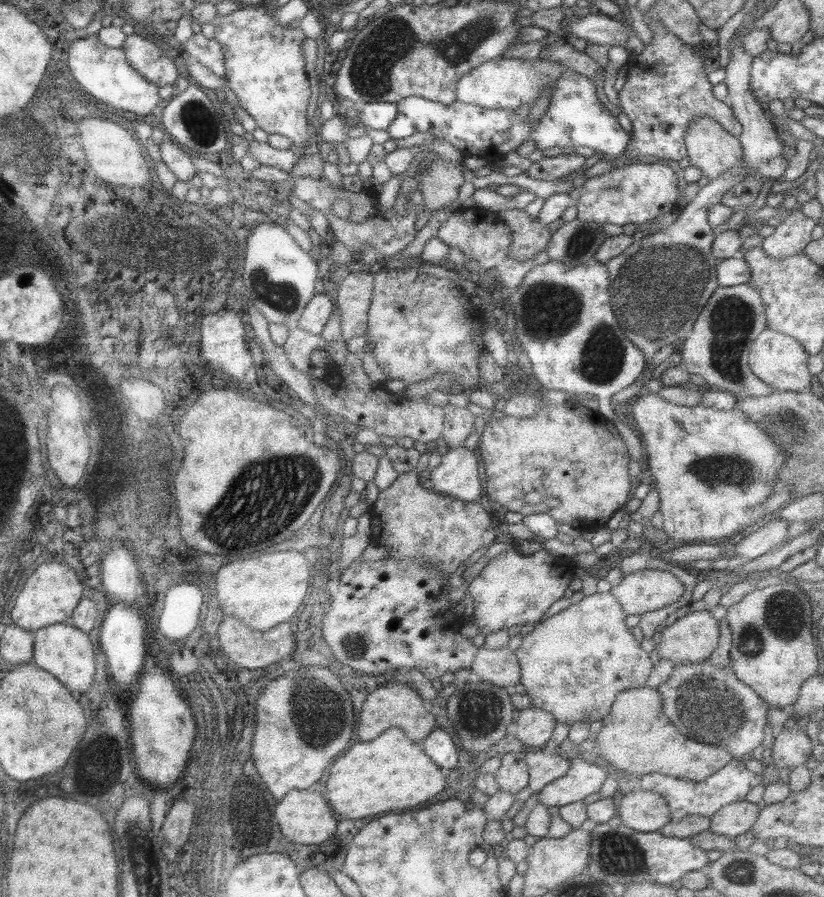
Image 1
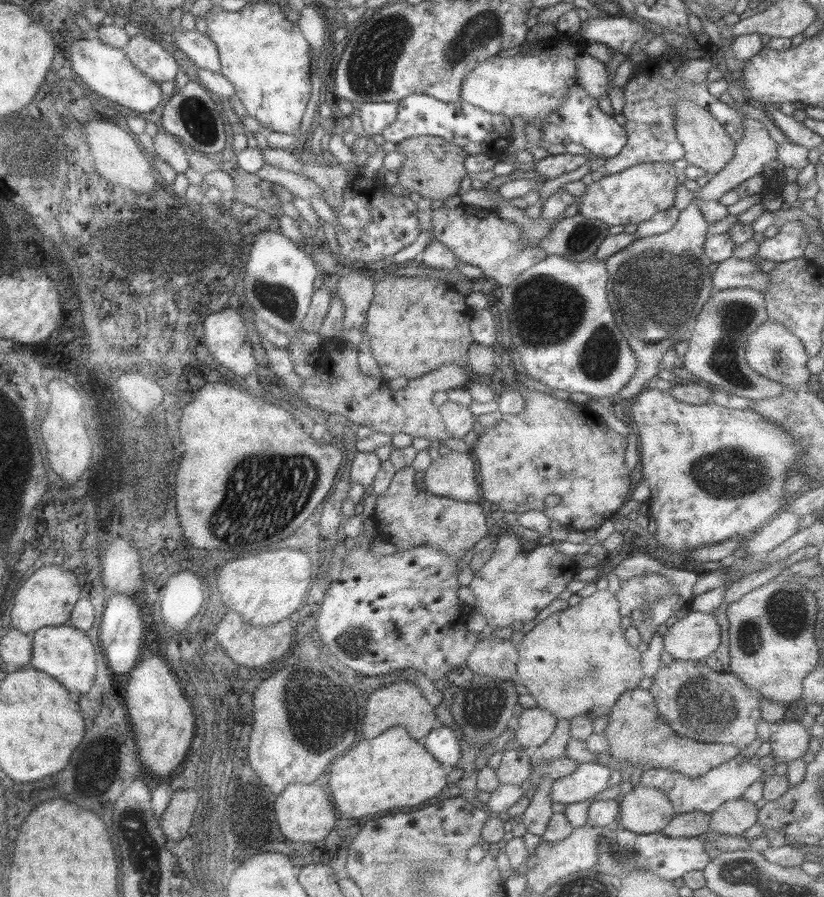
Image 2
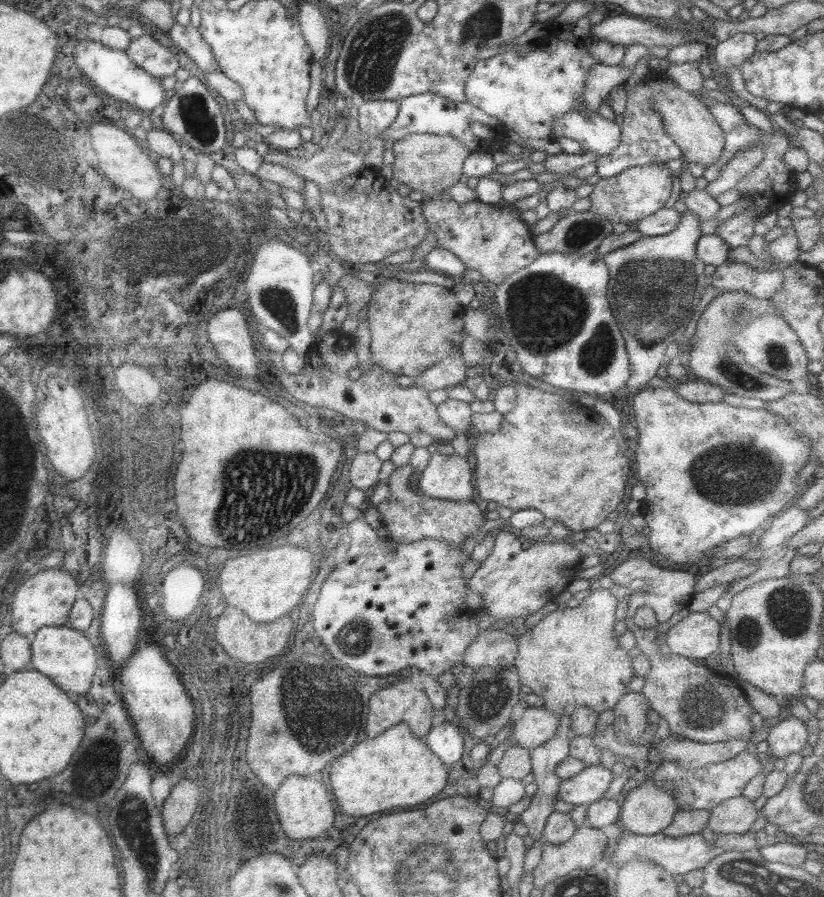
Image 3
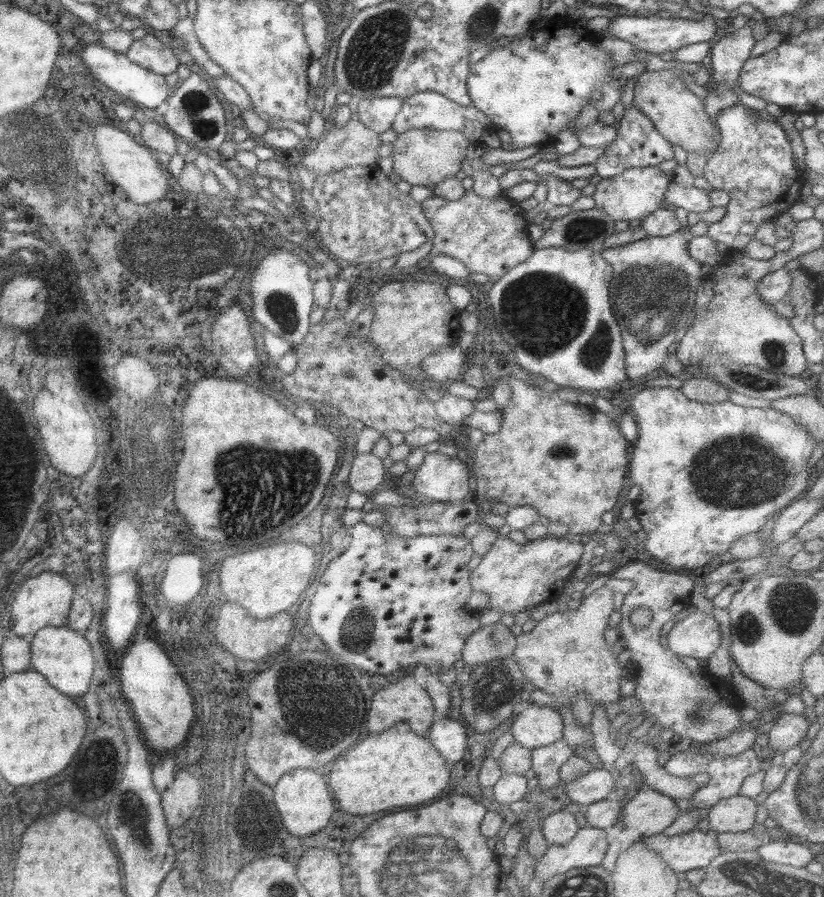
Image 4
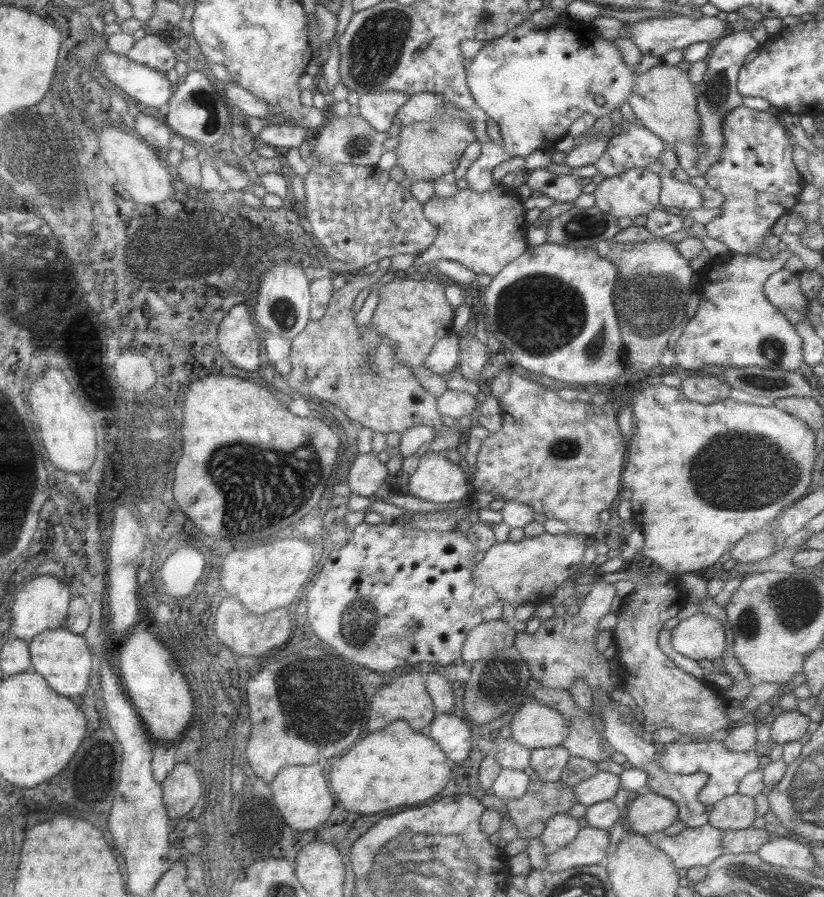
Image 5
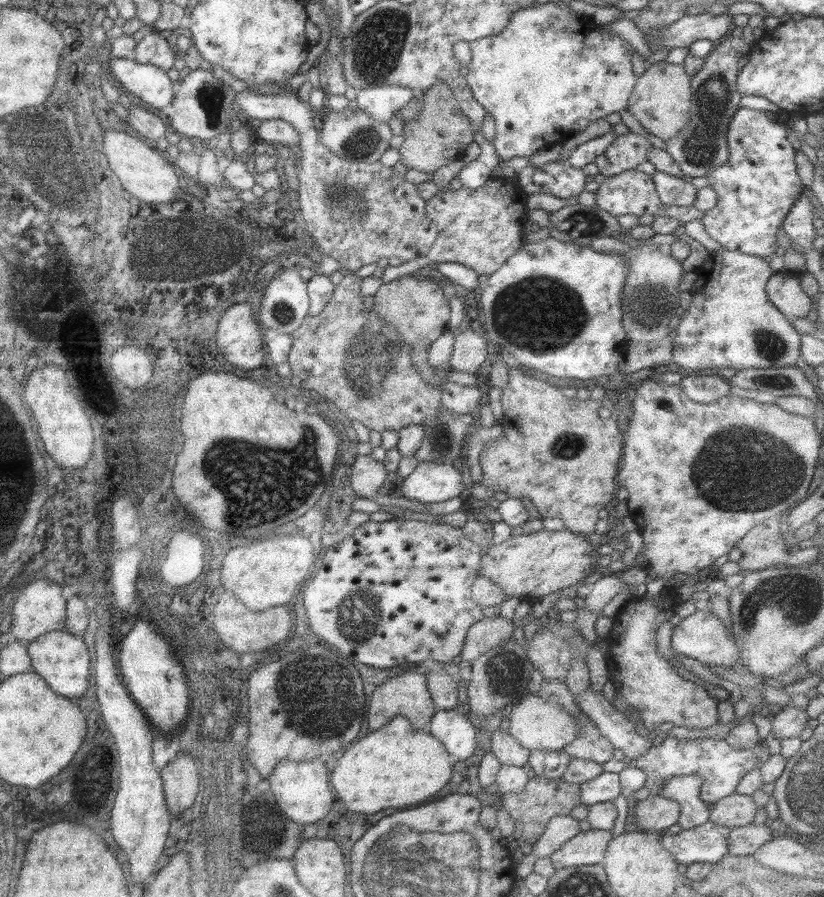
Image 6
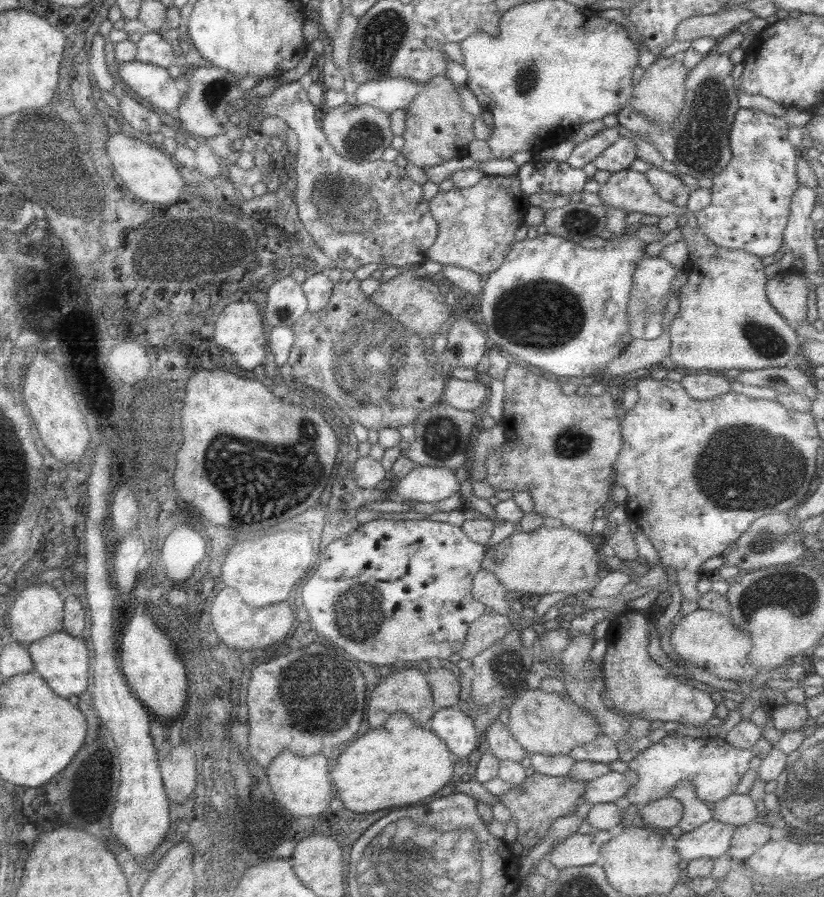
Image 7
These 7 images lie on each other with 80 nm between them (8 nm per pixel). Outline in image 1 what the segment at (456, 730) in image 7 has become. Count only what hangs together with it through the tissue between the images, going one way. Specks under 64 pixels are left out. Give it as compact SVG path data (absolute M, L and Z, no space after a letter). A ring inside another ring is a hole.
M433 728L421 742L427 758L441 770L451 770L458 761L458 749L446 730Z

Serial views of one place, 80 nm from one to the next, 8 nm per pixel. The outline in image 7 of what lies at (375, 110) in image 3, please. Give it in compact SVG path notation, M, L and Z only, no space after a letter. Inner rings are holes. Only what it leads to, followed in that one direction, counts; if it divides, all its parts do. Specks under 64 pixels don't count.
M388 76L362 82L356 88L356 104L374 106L385 114L404 109L418 92L416 84L408 78Z

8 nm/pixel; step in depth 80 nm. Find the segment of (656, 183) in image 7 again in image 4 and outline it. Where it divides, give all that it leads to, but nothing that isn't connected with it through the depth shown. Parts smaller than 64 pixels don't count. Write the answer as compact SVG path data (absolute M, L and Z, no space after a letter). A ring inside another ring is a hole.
M672 180L667 185L663 202L676 206L676 208L683 208L687 212L695 212L698 215L707 212L712 207L705 190L693 186L681 187Z

